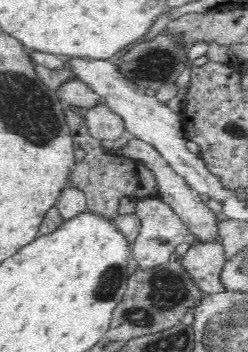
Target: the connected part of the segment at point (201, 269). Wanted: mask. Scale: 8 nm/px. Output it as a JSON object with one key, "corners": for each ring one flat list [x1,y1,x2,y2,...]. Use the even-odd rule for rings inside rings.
{"corners":[[188,237,185,240,188,248,184,256,176,259,183,266,184,271,192,278,195,285,204,291,221,291,219,274,222,270,223,252,217,243,200,244]]}

